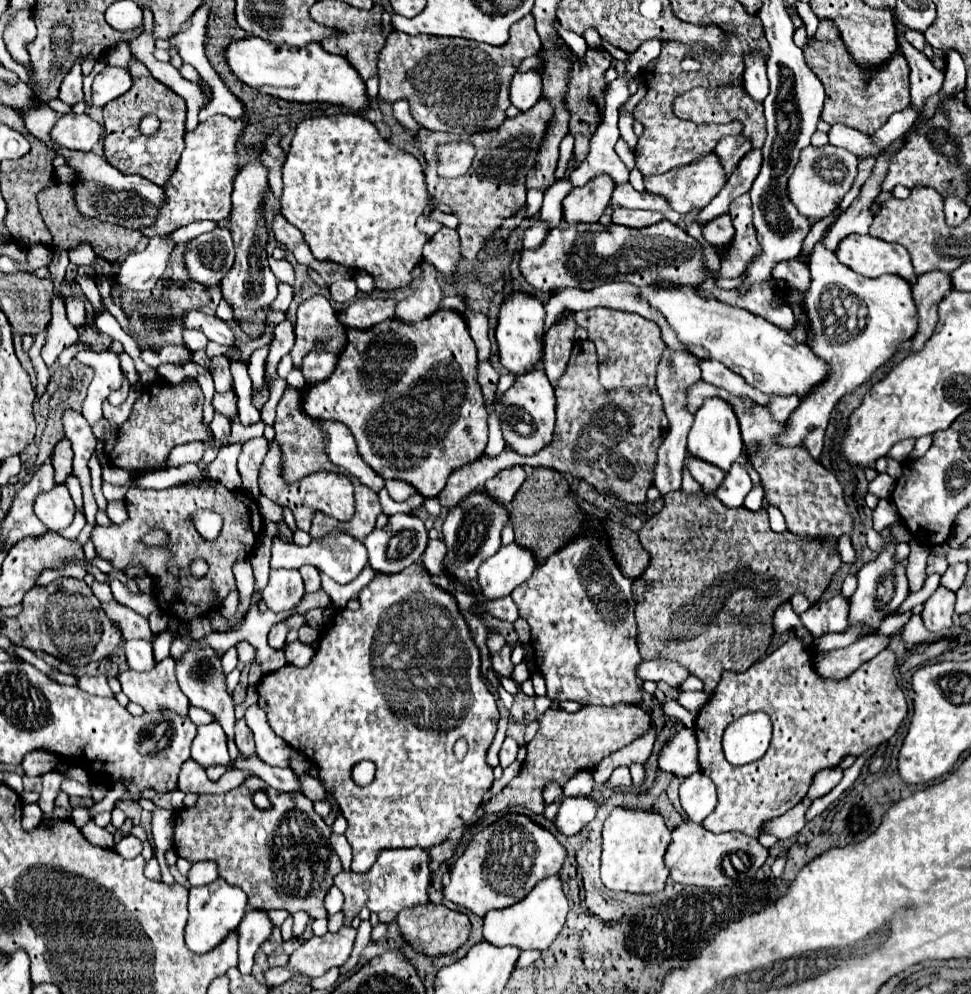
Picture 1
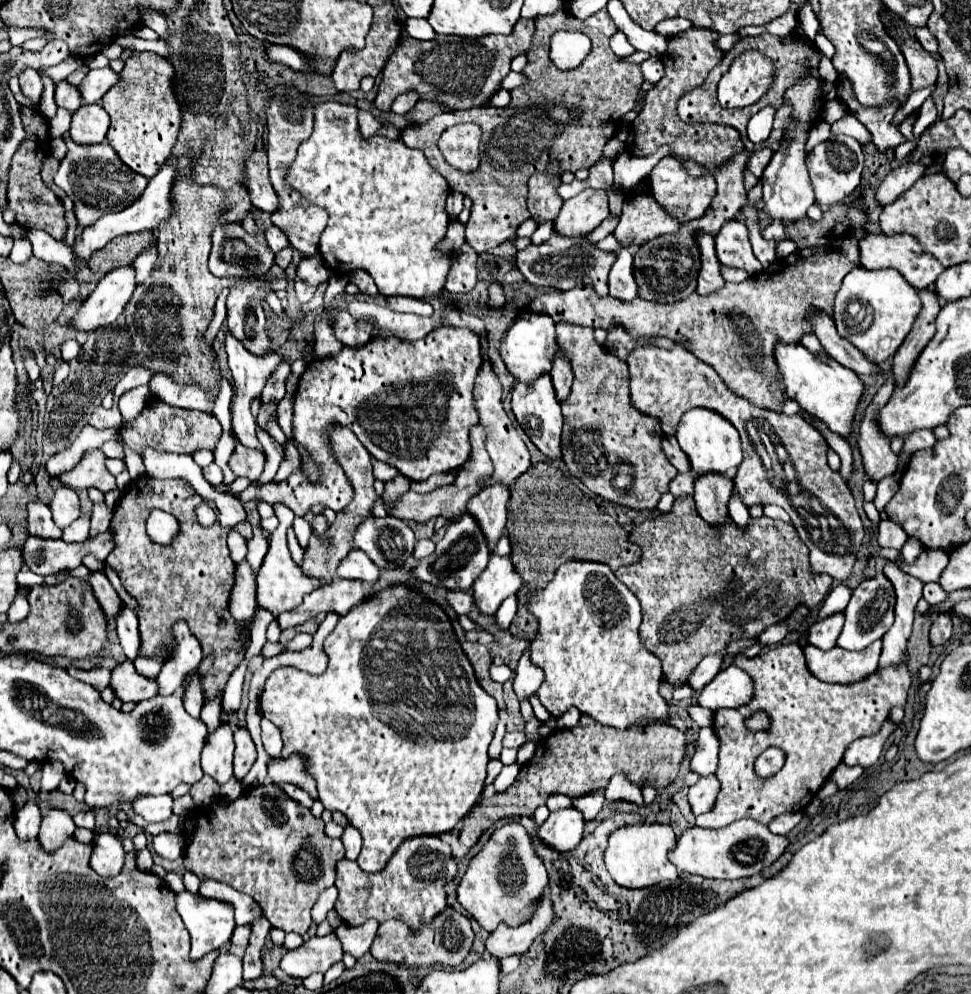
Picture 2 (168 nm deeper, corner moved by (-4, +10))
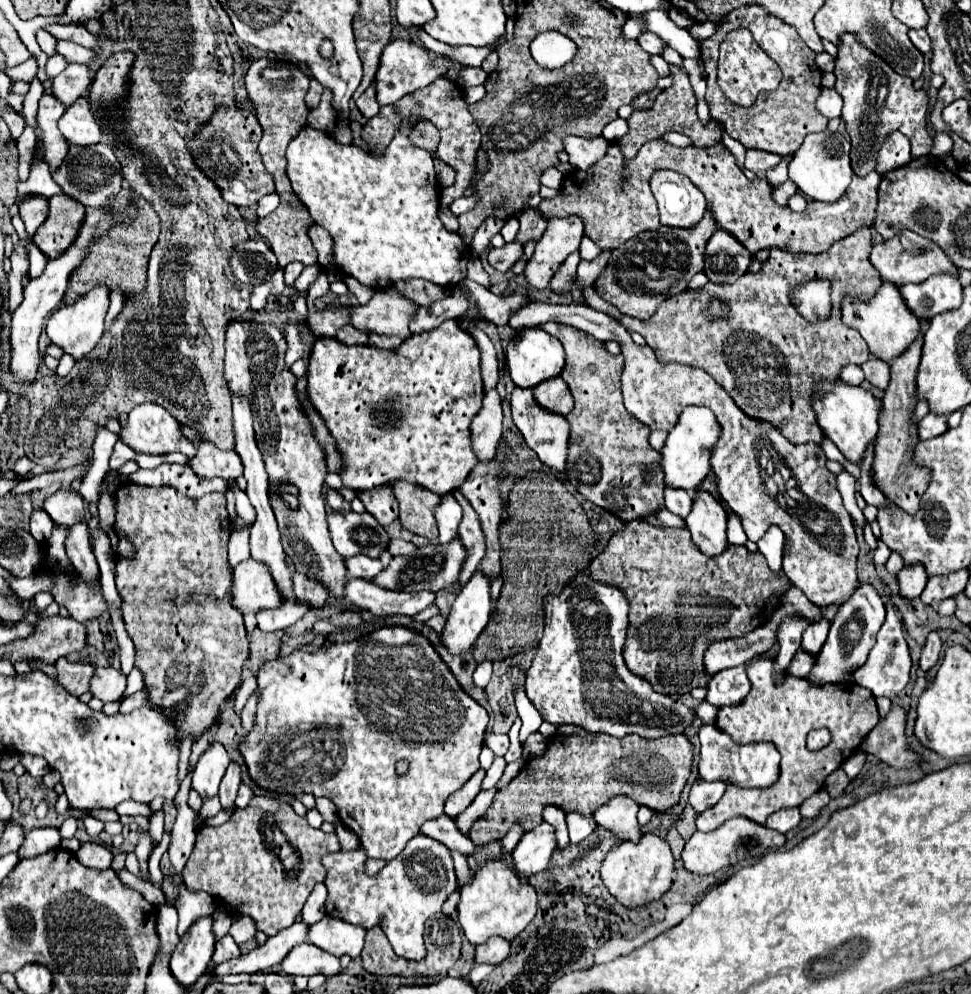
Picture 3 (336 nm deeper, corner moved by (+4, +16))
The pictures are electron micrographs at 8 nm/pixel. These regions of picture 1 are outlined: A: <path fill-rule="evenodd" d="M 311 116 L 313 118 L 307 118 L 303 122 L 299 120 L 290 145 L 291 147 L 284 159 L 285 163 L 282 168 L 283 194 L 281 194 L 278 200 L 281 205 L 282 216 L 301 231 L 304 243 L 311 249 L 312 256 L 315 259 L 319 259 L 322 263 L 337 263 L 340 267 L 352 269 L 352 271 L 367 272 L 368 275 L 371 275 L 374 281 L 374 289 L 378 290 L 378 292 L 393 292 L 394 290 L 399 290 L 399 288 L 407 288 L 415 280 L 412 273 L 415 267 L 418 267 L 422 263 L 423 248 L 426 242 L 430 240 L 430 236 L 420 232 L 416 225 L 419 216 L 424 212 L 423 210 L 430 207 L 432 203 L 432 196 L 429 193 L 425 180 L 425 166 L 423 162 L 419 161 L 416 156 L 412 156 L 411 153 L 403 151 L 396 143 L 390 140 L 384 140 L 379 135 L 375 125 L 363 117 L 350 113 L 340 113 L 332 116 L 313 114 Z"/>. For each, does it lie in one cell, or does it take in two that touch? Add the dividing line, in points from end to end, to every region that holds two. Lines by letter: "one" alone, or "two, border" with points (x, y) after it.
A: one

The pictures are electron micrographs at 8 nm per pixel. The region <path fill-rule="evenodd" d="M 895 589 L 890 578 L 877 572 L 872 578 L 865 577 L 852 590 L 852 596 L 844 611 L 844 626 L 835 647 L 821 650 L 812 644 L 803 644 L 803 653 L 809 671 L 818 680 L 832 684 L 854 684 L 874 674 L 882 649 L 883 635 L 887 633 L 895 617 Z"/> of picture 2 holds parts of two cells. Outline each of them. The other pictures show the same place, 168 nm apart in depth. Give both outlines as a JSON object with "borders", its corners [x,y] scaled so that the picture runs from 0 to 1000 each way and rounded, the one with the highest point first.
{"borders":[[[[903,575],[898,581],[891,580],[883,592],[877,594],[877,600],[869,615],[869,630],[861,650],[872,655],[885,655],[893,653],[898,646],[906,645],[921,625],[922,607],[922,593],[913,578]]],[[[908,645],[898,646],[893,653],[870,654],[864,650],[846,654],[836,648],[827,648],[827,657],[833,675],[842,684],[857,688],[880,688],[900,678],[908,653]]]]}

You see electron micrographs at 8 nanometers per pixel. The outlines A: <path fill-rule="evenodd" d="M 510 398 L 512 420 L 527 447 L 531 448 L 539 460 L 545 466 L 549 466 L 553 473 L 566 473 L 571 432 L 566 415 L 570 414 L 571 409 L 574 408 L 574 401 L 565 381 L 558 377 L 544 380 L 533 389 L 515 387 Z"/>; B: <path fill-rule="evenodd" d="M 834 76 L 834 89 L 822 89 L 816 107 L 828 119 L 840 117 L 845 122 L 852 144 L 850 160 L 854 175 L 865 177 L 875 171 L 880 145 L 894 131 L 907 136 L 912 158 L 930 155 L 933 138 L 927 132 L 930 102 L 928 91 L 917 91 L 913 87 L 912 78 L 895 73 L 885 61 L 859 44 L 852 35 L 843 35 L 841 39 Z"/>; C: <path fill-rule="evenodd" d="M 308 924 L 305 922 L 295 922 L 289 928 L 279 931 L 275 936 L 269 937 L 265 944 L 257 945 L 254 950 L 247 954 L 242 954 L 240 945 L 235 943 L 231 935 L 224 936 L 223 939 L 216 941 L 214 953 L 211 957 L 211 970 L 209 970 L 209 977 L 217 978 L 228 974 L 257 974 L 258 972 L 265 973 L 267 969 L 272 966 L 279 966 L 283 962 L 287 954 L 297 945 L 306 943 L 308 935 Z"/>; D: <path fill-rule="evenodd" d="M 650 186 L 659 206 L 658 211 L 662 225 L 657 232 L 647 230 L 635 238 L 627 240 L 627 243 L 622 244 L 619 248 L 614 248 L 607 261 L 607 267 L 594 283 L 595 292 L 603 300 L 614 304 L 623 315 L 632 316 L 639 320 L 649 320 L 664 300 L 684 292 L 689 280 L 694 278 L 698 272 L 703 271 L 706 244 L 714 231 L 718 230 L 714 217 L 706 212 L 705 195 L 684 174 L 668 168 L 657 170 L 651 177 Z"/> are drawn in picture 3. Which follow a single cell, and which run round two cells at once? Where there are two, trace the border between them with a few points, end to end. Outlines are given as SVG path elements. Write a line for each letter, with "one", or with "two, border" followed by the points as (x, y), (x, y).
A: two, border (533, 389), (532, 396), (536, 403), (546, 411), (559, 413), (565, 417)
B: two, border (834, 88), (842, 101), (840, 116)
C: two, border (241, 954), (227, 961), (213, 966)
D: two, border (706, 212), (692, 227), (684, 228), (661, 225)

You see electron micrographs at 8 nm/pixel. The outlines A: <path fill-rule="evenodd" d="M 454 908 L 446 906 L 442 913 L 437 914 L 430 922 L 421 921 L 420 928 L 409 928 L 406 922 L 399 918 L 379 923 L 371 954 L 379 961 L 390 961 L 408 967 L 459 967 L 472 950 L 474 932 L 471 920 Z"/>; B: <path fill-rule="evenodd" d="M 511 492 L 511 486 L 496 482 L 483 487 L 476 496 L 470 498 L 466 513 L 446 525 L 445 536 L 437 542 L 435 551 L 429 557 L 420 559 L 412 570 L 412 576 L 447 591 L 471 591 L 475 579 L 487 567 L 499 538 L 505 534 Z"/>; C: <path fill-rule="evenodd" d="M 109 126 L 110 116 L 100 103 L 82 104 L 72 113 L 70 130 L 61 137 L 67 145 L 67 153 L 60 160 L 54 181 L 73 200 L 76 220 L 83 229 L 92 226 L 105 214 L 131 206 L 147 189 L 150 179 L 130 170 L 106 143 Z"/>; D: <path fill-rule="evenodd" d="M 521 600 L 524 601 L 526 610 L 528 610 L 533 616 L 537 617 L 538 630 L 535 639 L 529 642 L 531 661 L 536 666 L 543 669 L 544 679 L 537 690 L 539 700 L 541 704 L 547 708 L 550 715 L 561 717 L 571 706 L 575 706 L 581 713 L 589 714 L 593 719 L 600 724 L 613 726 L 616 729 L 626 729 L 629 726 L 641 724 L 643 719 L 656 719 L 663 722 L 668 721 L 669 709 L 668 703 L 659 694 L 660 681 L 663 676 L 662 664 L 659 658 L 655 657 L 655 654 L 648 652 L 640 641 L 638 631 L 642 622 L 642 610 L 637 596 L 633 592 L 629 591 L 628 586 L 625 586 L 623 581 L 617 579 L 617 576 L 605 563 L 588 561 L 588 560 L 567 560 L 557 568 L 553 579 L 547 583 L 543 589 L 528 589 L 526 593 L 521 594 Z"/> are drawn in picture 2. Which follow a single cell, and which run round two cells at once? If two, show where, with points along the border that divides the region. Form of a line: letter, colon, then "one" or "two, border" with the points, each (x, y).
A: one
B: two, border (466, 513), (468, 512), (478, 523), (487, 545), (492, 550)
C: two, border (68, 131), (70, 137), (77, 143), (105, 143)
D: one

